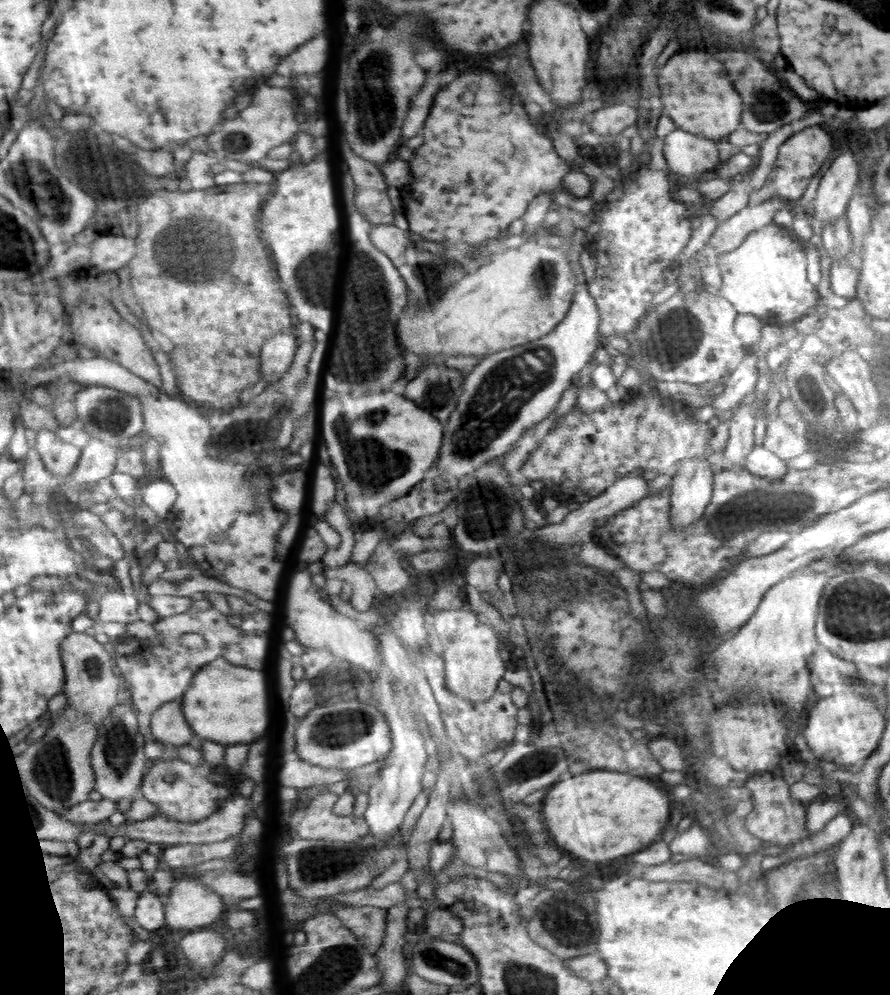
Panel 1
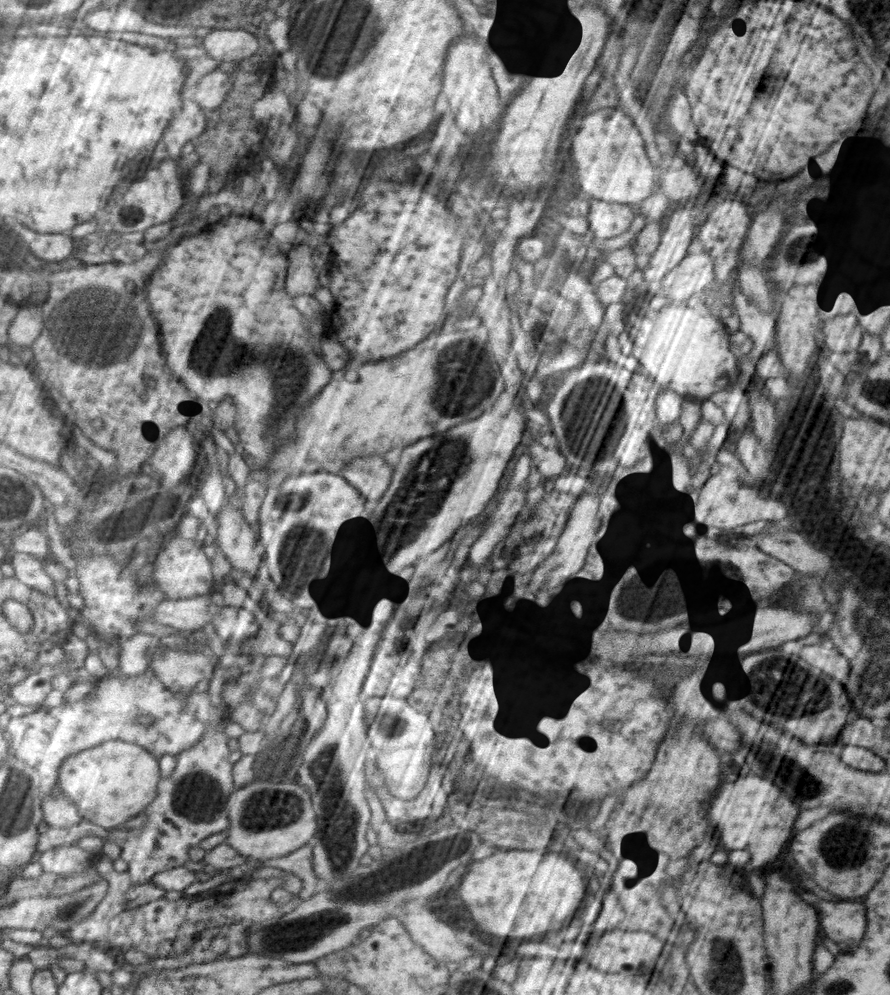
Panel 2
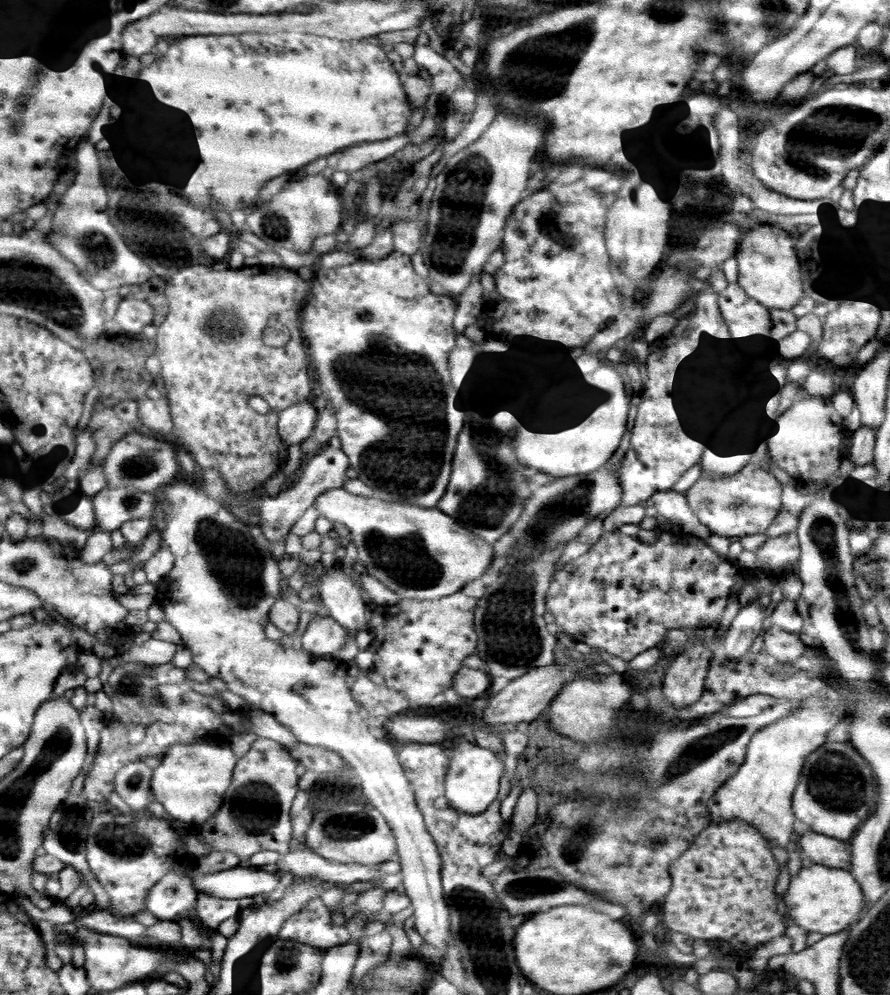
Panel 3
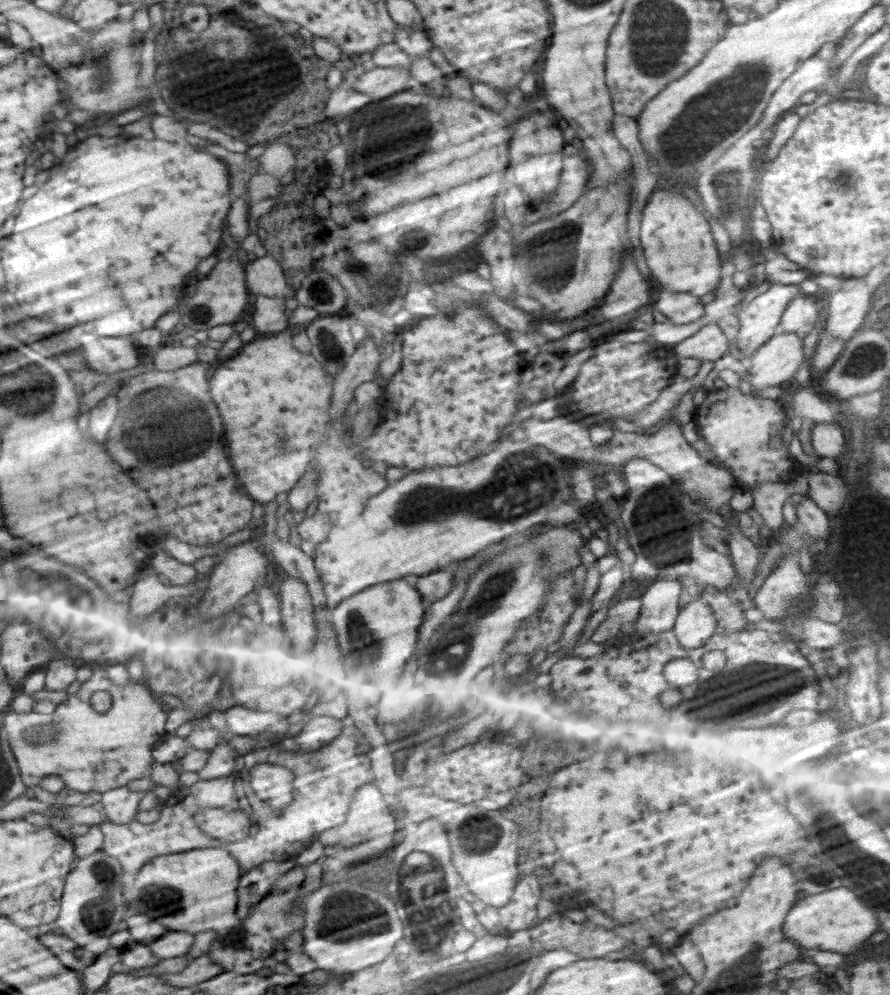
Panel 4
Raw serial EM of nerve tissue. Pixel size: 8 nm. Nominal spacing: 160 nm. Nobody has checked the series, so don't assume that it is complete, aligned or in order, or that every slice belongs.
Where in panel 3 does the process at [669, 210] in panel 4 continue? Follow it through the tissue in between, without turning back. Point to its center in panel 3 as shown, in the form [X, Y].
[770, 273]

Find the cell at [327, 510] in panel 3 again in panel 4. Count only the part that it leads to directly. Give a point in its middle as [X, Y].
[377, 630]

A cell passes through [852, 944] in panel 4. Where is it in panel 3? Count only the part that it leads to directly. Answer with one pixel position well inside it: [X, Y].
[822, 899]

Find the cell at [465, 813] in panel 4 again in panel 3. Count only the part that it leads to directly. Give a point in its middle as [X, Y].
[474, 782]

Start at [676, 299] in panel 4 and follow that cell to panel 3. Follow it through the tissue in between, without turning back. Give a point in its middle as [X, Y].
[750, 326]

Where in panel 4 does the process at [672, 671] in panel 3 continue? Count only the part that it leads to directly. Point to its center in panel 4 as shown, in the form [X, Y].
[696, 623]

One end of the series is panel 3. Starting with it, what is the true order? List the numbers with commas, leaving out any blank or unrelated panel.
3, 1, 2, 4

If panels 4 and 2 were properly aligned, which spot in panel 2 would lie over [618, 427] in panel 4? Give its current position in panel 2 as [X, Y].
[549, 326]

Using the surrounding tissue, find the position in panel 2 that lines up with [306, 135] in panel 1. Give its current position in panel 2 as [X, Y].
[192, 211]

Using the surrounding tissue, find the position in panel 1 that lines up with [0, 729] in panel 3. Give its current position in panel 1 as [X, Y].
[29, 682]

